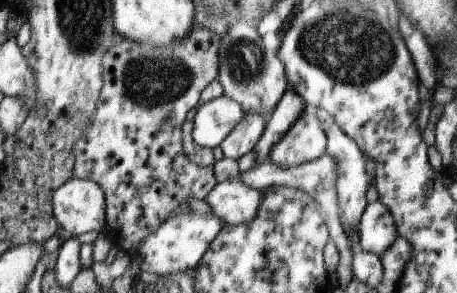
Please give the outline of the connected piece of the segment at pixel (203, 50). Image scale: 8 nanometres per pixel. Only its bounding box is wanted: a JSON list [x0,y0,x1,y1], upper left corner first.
[74,26,220,259]

